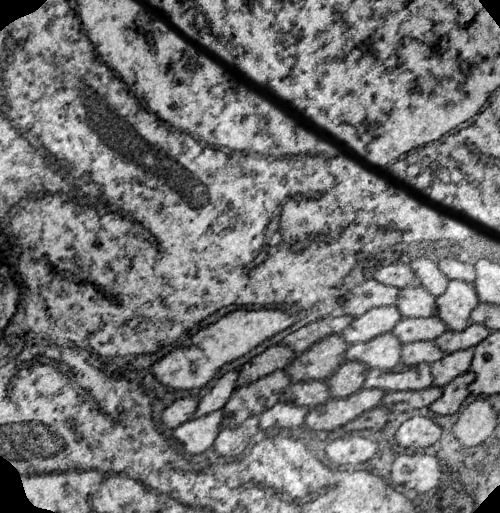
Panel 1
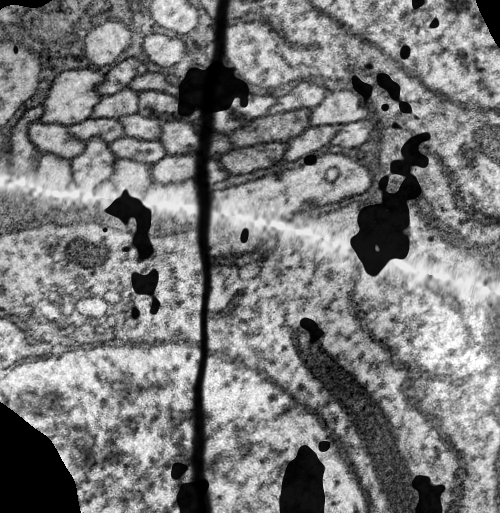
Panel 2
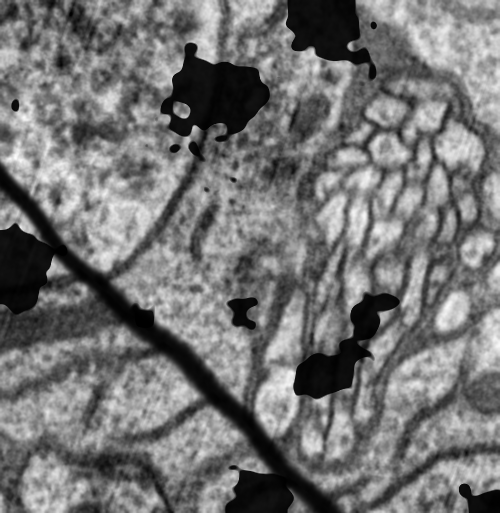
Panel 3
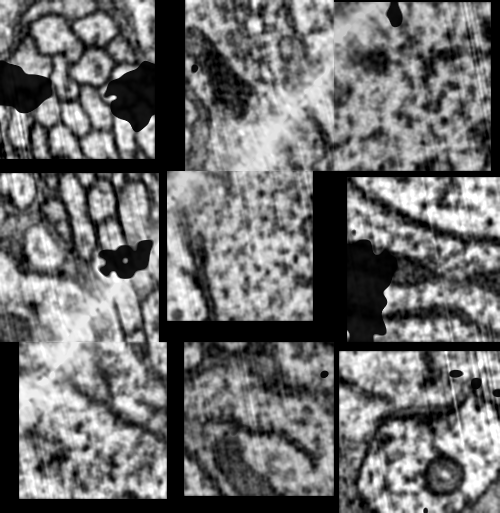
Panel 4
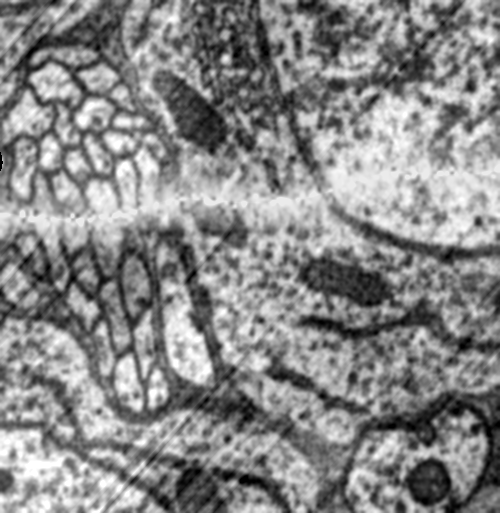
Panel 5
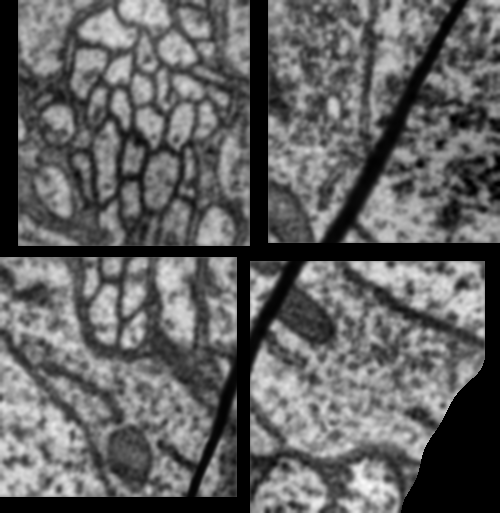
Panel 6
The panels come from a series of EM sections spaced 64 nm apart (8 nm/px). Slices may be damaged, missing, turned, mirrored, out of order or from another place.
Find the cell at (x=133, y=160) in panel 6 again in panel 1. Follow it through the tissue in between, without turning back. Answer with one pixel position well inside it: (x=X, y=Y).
(x=349, y=378)

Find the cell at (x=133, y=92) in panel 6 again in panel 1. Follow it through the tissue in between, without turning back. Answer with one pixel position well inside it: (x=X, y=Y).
(x=418, y=352)

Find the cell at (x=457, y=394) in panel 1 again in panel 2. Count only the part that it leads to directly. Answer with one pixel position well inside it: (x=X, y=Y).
(x=118, y=77)

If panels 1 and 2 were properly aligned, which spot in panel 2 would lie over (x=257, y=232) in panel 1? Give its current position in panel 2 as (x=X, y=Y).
(x=252, y=290)

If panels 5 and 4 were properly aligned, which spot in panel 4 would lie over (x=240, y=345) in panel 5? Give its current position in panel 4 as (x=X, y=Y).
(x=235, y=300)

